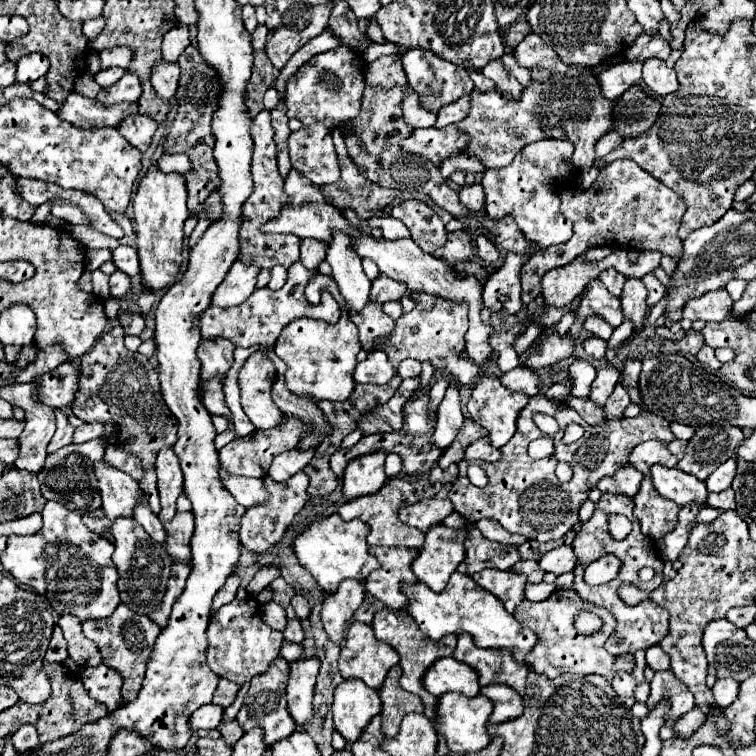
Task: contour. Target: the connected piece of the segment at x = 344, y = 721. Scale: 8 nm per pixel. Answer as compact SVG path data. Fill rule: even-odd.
M355 678L343 680L335 688L331 712L335 728L347 742L353 742L361 734L361 728L365 728L365 724L381 712L379 692Z

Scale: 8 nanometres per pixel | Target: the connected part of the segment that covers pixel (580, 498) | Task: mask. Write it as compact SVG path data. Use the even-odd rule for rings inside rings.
M543 394L531 396L527 406L519 412L517 432L515 436L501 448L501 460L497 464L481 462L479 466L485 470L489 484L485 488L477 488L467 480L467 460L459 462L459 476L449 490L449 500L453 502L455 512L459 512L467 522L479 522L481 518L497 520L505 530L523 534L529 540L549 542L565 536L579 522L579 506L587 500L587 494L603 476L611 476L621 464L627 462L633 446L645 440L661 440L669 444L675 436L669 430L669 422L665 418L653 416L651 412L641 412L635 418L621 420L603 420L597 426L589 426L575 410L571 410L561 400L547 400ZM543 412L553 416L559 422L559 432L553 436L555 452L543 460L533 460L527 454L529 442L545 436L533 422L533 414ZM577 422L585 428L585 436L575 444L563 444L563 432L567 424ZM559 462L567 462L573 470L573 480L563 484L555 476L555 468Z

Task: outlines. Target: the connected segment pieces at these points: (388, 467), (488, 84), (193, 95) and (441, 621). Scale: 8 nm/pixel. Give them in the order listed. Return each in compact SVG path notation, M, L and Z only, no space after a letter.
M387 454L387 460L385 460L385 472L389 478L395 478L399 476L399 472L403 470L403 462L401 462L401 456L397 454Z
M471 72L471 80L475 84L475 90L481 90L481 92L495 90L495 84L489 78L485 78L481 72Z
M195 42L189 44L189 48L185 48L185 52L179 56L179 68L181 68L181 78L179 78L179 86L175 92L175 98L179 102L177 108L177 116L173 120L173 128L165 140L165 152L167 154L177 154L177 152L185 152L191 158L193 170L187 176L187 192L189 192L189 200L187 206L189 210L197 210L197 204L201 204L215 188L221 186L221 178L219 178L219 168L217 162L213 158L213 146L215 146L215 136L211 132L211 120L213 114L219 106L219 96L223 92L223 84L221 78L217 74L217 70L209 64L205 64L199 48L195 46Z
M453 572L443 592L433 592L423 582L401 584L401 592L409 600L405 612L409 616L413 616L417 628L425 636L429 636L431 640L437 640L437 638L441 638L445 634L459 634L463 630L463 632L469 632L473 636L475 644L481 646L481 648L505 648L505 650L509 650L519 664L525 664L525 656L537 644L535 632L525 628L525 626L521 626L505 610L501 600L497 600L493 594L485 592L483 588L479 588L473 582L473 578L467 576L467 574Z

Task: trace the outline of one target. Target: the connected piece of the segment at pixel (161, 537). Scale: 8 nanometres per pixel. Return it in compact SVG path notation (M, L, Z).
M147 500L145 504L141 504L141 508L137 508L137 516L135 520L145 528L145 532L159 544L165 544L165 538L167 538L167 532L163 528L163 524L159 522L159 518L151 512L151 508L147 506Z

